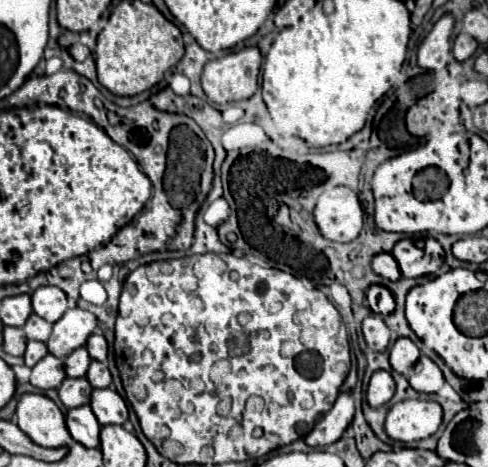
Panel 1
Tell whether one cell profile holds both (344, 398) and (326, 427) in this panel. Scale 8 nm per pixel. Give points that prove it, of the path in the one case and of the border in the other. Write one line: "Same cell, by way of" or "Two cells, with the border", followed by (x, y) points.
Same cell, by way of (337, 425)

